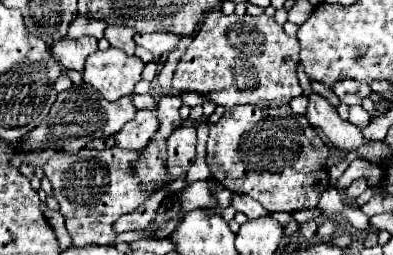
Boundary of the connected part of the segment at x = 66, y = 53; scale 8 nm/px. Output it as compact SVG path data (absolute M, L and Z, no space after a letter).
M88 36L78 40L64 38L52 46L52 56L66 70L82 70L86 56L94 54L96 50L98 50L98 40L92 40Z

